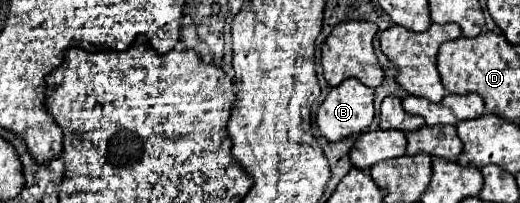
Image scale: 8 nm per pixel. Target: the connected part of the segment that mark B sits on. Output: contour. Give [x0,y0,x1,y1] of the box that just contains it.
[316,78,374,142]

